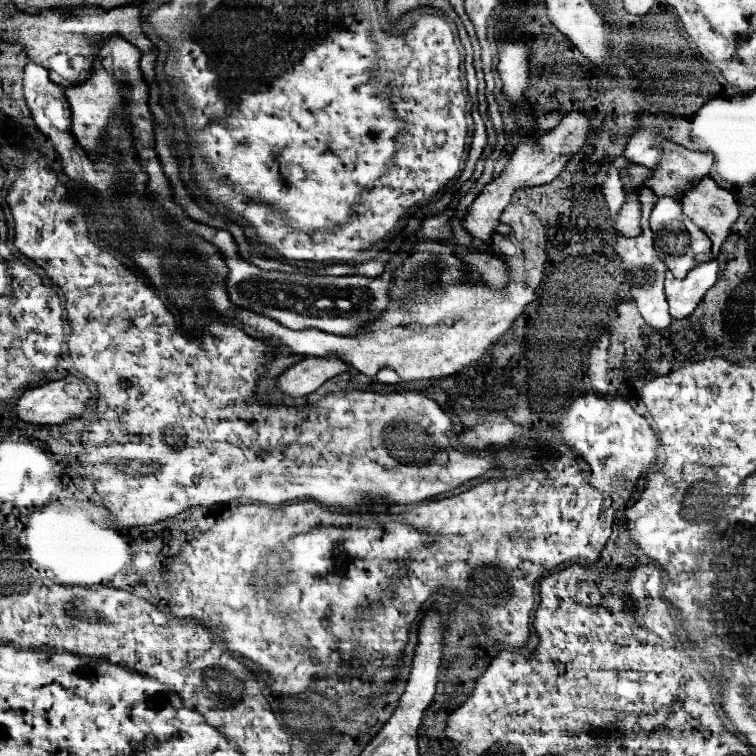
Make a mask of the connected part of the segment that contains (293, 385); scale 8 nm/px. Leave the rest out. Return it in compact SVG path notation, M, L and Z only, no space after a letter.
M324 356L324 358L304 358L292 368L288 368L280 380L278 388L288 396L306 396L320 388L326 380L342 374L348 370L348 364L344 364L338 356Z

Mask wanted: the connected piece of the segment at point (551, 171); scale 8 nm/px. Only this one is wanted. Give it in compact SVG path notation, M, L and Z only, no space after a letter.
M570 112L554 130L540 134L536 140L522 140L516 146L514 154L510 156L506 170L498 178L494 178L490 184L486 184L482 192L478 194L478 198L468 206L468 212L462 218L462 226L468 230L468 234L482 242L490 242L494 232L508 234L508 226L500 224L498 218L504 212L504 208L510 204L510 196L514 194L514 190L524 188L524 186L540 186L540 184L552 182L564 170L568 158L584 146L588 132L590 132L590 118L584 112Z

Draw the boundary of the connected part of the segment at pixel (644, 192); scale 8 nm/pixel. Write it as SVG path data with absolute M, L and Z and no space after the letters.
M640 186L636 188L636 194L638 194L638 200L642 204L642 218L640 218L640 228L642 228L642 234L636 236L636 238L626 238L626 236L618 236L614 238L612 246L614 246L614 252L620 256L622 260L622 268L626 270L626 276L632 284L630 292L632 292L632 298L636 300L638 304L638 310L642 314L642 318L656 330L664 330L670 326L670 312L668 312L668 302L666 302L666 296L664 296L664 272L666 272L666 264L656 256L656 250L654 250L654 240L652 240L652 230L648 226L648 218L650 218L650 212L658 200L658 196L646 188L646 186Z

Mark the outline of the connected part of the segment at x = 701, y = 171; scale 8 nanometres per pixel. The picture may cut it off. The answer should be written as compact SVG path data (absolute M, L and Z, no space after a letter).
M664 140L660 148L660 164L652 168L652 178L644 182L658 196L672 196L678 200L688 186L710 174L714 162L714 156L710 152L690 150L670 140Z

